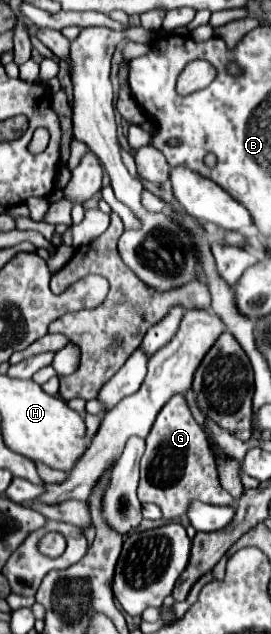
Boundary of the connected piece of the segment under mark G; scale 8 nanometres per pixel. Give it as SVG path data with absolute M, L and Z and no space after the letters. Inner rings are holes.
M176 395L164 405L146 437L146 451L140 461L138 497L142 503L158 505L166 521L182 517L192 499L210 505L234 505L232 495L220 485L216 459L210 451L206 433L194 421L184 395Z

